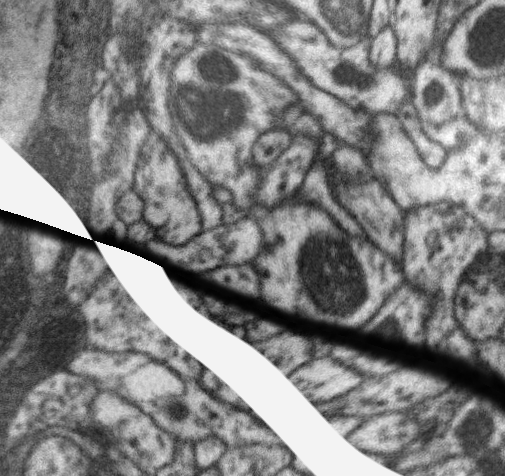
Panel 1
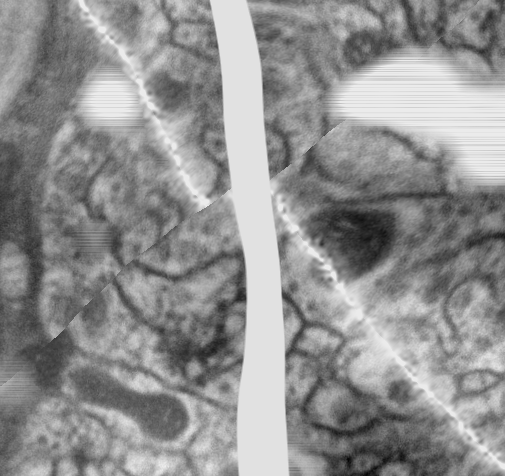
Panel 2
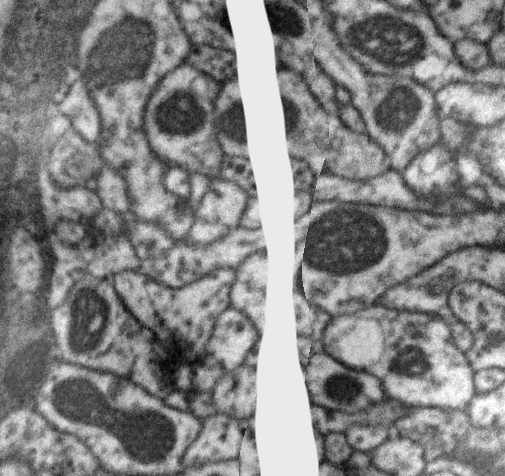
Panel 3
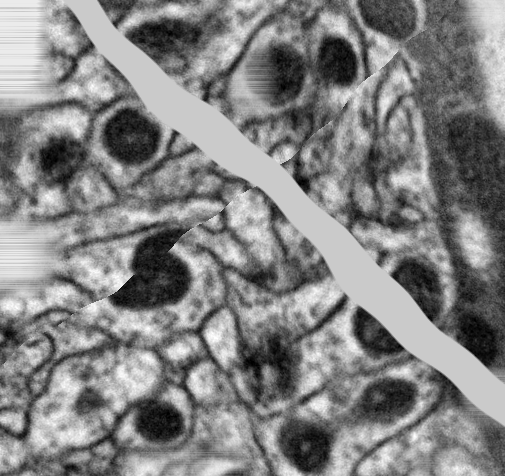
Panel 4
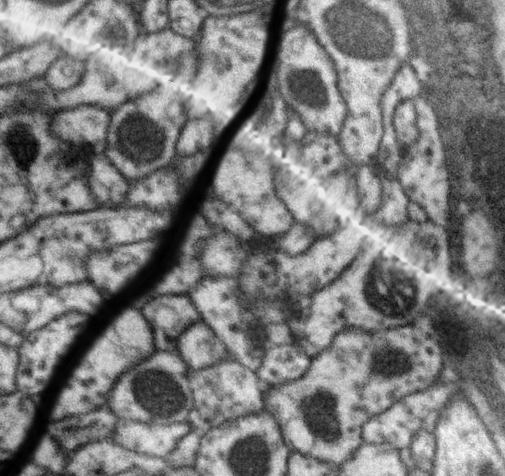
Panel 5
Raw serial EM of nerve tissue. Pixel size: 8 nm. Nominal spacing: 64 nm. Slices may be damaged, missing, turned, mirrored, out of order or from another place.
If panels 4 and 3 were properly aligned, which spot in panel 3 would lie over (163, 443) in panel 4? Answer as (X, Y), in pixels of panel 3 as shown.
(342, 408)

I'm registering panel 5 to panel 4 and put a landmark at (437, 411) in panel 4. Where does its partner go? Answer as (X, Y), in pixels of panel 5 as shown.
(438, 383)

